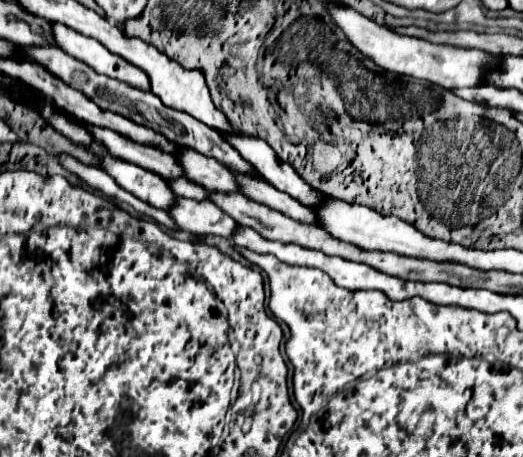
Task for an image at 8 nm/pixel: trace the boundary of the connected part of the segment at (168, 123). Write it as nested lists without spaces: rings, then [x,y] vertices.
[[[32,46],[32,50],[24,50],[24,54],[32,54],[32,58],[36,58],[36,62],[44,62],[44,66],[48,66],[48,72],[58,76],[70,88],[80,90],[82,94],[86,94],[100,108],[110,110],[110,112],[120,114],[120,116],[126,116],[126,118],[134,120],[136,124],[148,126],[148,128],[164,134],[168,140],[172,140],[172,142],[176,142],[180,146],[192,146],[192,150],[196,150],[200,154],[208,154],[210,158],[216,158],[220,164],[224,164],[234,174],[252,174],[256,178],[260,176],[244,158],[240,158],[240,154],[236,154],[236,150],[232,150],[232,146],[228,146],[228,142],[224,142],[222,134],[218,134],[216,130],[212,130],[206,124],[198,122],[190,114],[184,114],[180,110],[164,106],[162,100],[156,98],[154,94],[136,90],[136,88],[132,88],[132,86],[128,86],[128,84],[124,84],[120,80],[106,78],[106,76],[94,72],[88,64],[84,64],[84,62],[80,62],[80,60],[76,60],[76,58],[68,56],[66,52],[56,50],[56,48],[34,48]]]

